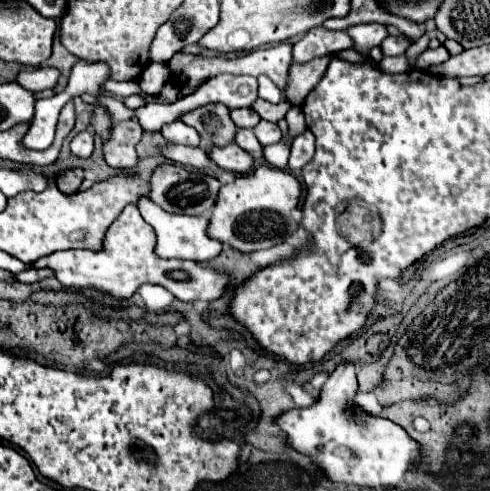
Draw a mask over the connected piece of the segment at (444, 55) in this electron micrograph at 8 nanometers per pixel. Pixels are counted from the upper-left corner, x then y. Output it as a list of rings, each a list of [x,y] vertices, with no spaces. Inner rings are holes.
[[[441,45],[437,49],[427,49],[417,59],[416,67],[422,70],[427,70],[434,64],[441,64],[450,58],[450,53]]]

